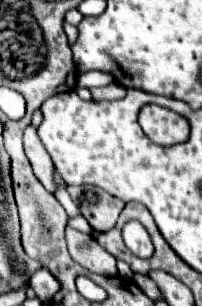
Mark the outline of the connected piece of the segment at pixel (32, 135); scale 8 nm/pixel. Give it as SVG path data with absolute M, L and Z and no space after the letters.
M29 126L25 130L25 154L33 166L33 172L35 176L45 182L45 186L49 186L49 178L53 178L53 162L51 162L51 156L47 154L47 150L43 148L39 136L37 136L37 130L33 126Z

